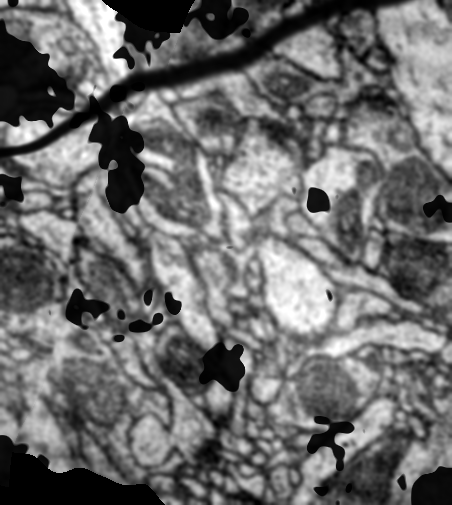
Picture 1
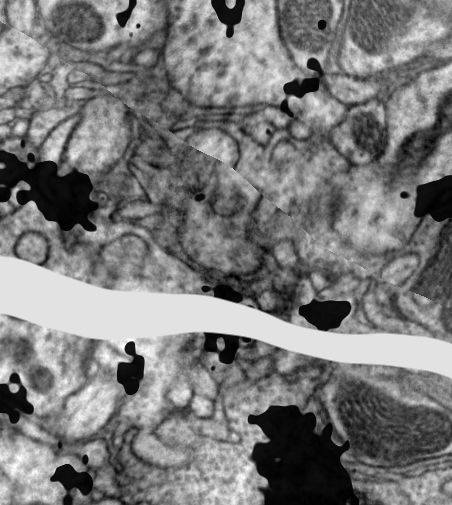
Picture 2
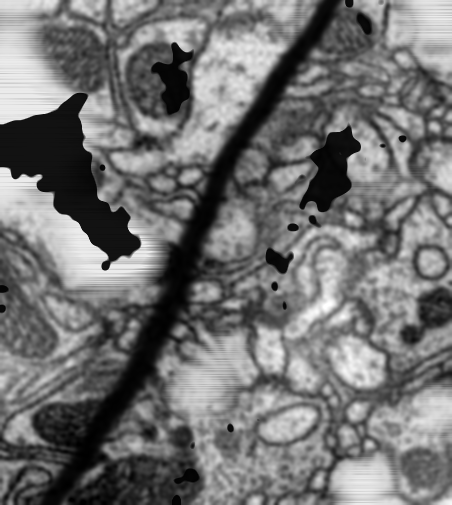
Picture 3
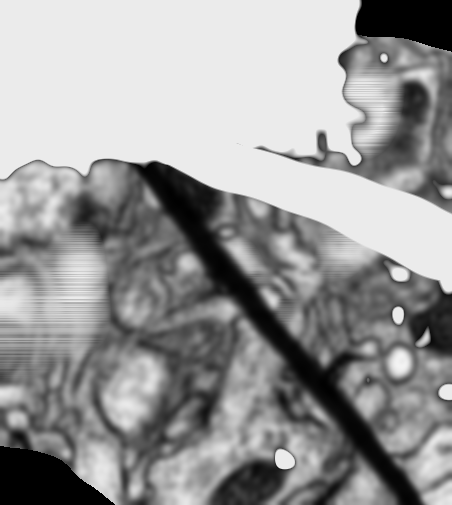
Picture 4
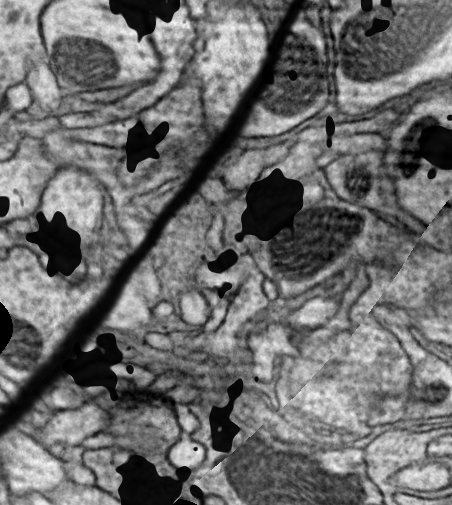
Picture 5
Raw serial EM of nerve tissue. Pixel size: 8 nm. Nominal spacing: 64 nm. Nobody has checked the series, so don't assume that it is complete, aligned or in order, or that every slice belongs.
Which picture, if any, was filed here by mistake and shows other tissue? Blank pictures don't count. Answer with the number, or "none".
1

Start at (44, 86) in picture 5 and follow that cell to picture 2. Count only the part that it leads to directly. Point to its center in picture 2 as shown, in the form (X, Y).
(22, 9)

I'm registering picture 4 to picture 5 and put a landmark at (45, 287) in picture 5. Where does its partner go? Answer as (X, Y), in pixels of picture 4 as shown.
(190, 458)

